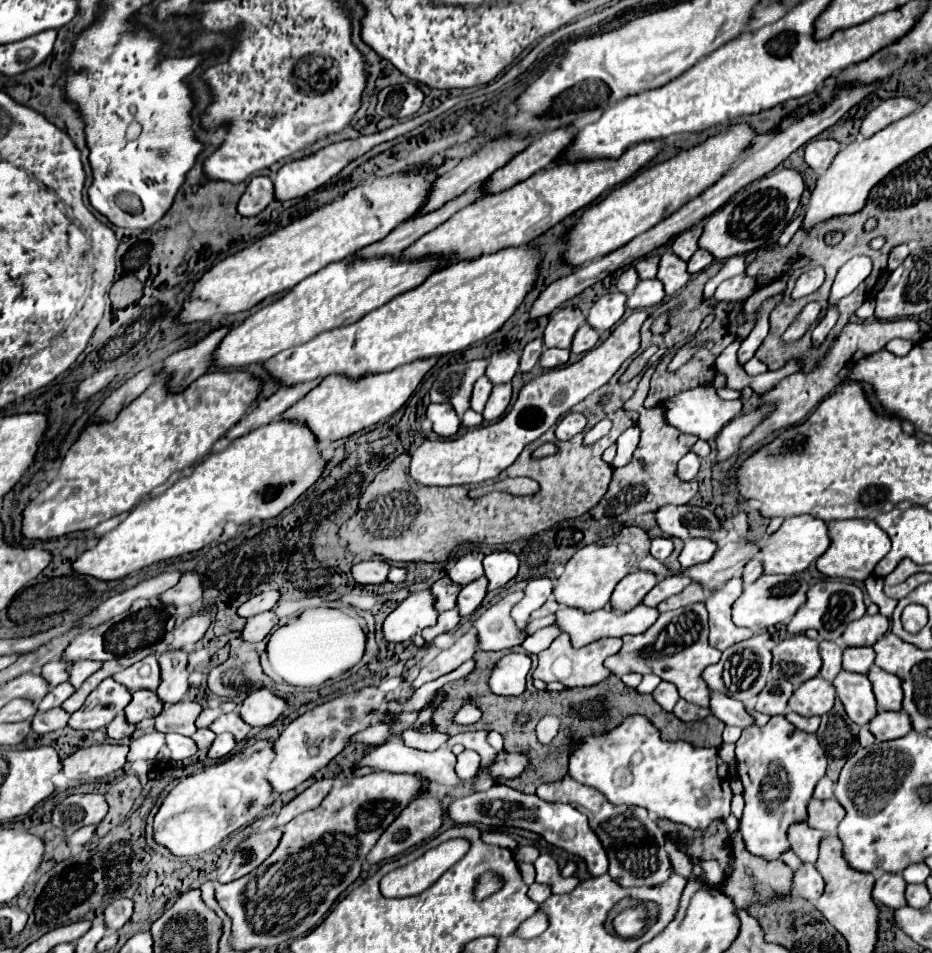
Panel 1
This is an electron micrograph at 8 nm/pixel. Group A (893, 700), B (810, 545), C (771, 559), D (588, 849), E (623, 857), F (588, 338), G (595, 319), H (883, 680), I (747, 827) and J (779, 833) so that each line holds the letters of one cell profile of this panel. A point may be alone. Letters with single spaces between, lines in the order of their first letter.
A H
B C
D
E
F
G
I J

